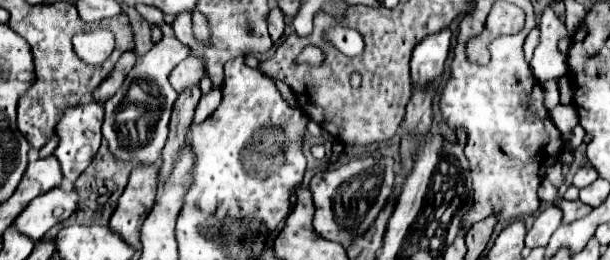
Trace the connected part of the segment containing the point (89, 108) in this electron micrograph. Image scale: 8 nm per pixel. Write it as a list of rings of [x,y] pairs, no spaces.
[[[91,101],[91,103],[83,105],[83,107],[79,105],[79,107],[67,109],[63,113],[63,117],[59,119],[59,123],[55,127],[55,133],[59,135],[59,145],[57,145],[53,155],[59,159],[65,179],[75,181],[87,169],[87,165],[93,161],[93,157],[95,157],[95,153],[97,153],[97,149],[101,145],[103,115],[105,115],[103,103],[101,101]]]

